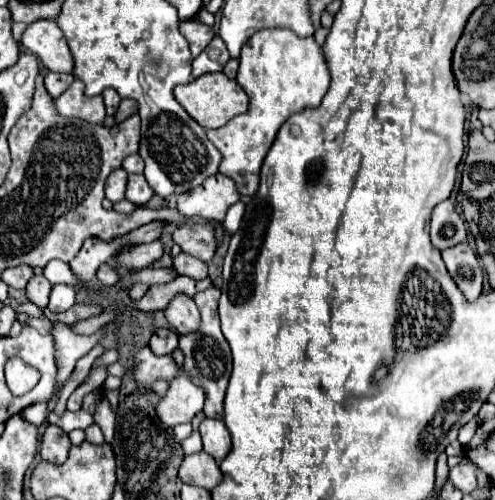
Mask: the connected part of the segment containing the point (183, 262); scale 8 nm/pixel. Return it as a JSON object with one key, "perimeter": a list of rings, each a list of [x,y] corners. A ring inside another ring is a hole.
{"perimeter":[[[188,253],[174,257],[174,269],[178,271],[178,275],[188,275],[192,279],[204,279],[208,275],[208,265],[196,257],[190,257]]]}

